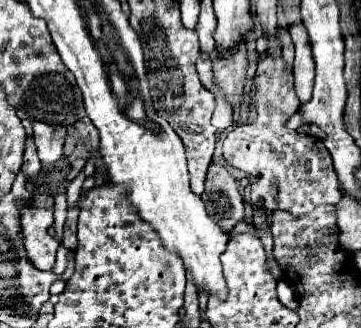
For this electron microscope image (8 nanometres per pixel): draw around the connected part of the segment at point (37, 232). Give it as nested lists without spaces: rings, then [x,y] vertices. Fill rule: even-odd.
[[[40,189],[32,193],[32,201],[20,209],[26,251],[30,261],[42,271],[54,269],[56,249],[60,247],[60,243],[48,233],[48,229],[54,225],[52,205],[52,195],[46,189]]]

